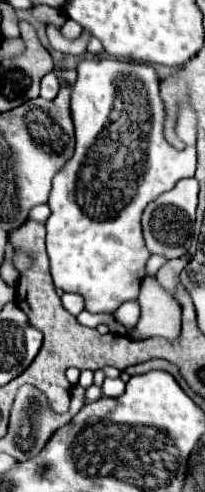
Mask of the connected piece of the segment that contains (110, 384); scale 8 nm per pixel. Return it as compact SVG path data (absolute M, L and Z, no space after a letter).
M106 378L102 384L102 390L104 390L104 396L118 398L124 392L124 382L120 378Z

